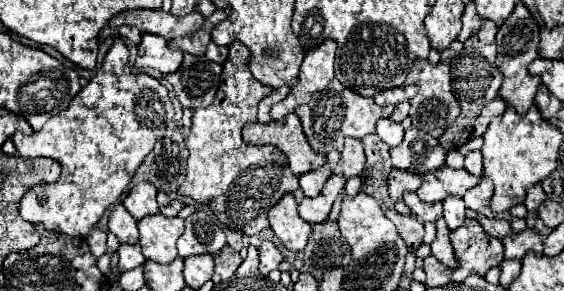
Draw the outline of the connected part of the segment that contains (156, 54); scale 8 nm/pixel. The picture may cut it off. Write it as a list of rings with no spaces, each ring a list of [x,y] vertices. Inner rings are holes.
[[[149,32],[141,34],[141,44],[137,46],[139,54],[135,60],[137,68],[155,68],[161,74],[177,72],[183,62],[181,50],[171,50],[163,36],[153,36]]]

